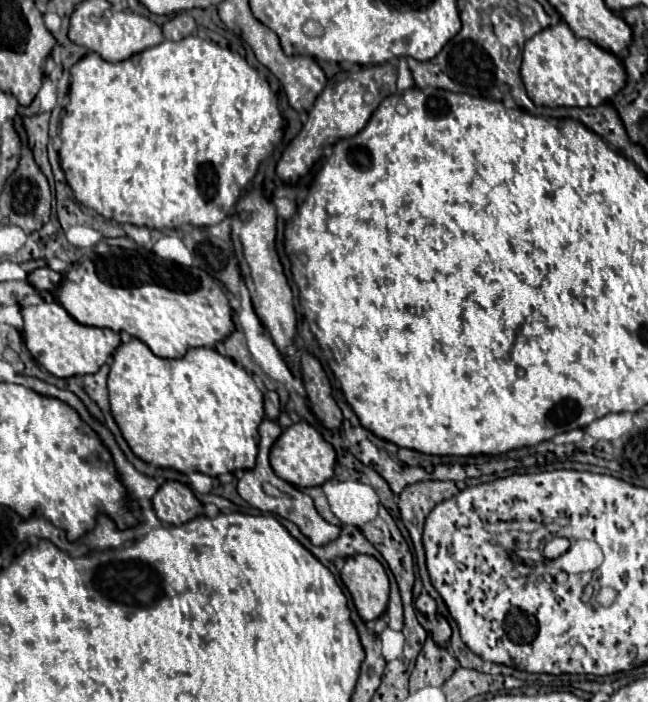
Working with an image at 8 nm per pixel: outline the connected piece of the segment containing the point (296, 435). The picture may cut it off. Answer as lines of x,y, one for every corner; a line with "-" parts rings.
296,422
288,426
280,438
274,442
270,448
270,464
282,480
306,488
306,486
322,486
326,480
334,476
334,462
336,462
336,452
334,448
322,438
322,434
310,426
308,422

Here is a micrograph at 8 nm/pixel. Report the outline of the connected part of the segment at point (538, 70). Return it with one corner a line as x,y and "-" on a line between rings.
560,20
554,26
530,38
522,52
522,82
536,106
598,106
612,98
626,84
626,72
618,56
602,50
586,38
572,34
570,26

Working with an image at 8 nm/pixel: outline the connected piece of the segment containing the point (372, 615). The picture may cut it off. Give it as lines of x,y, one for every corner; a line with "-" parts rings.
350,556
340,578
352,594
358,616
364,622
372,622
384,614
390,596
390,584
386,570
378,560
372,556

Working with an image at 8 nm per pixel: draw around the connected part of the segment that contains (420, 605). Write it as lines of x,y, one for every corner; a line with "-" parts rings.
422,590
422,594
418,596
418,600
415,600
415,605
424,616
429,620
433,620
437,616
437,604
435,600
430,598
430,594
426,590

